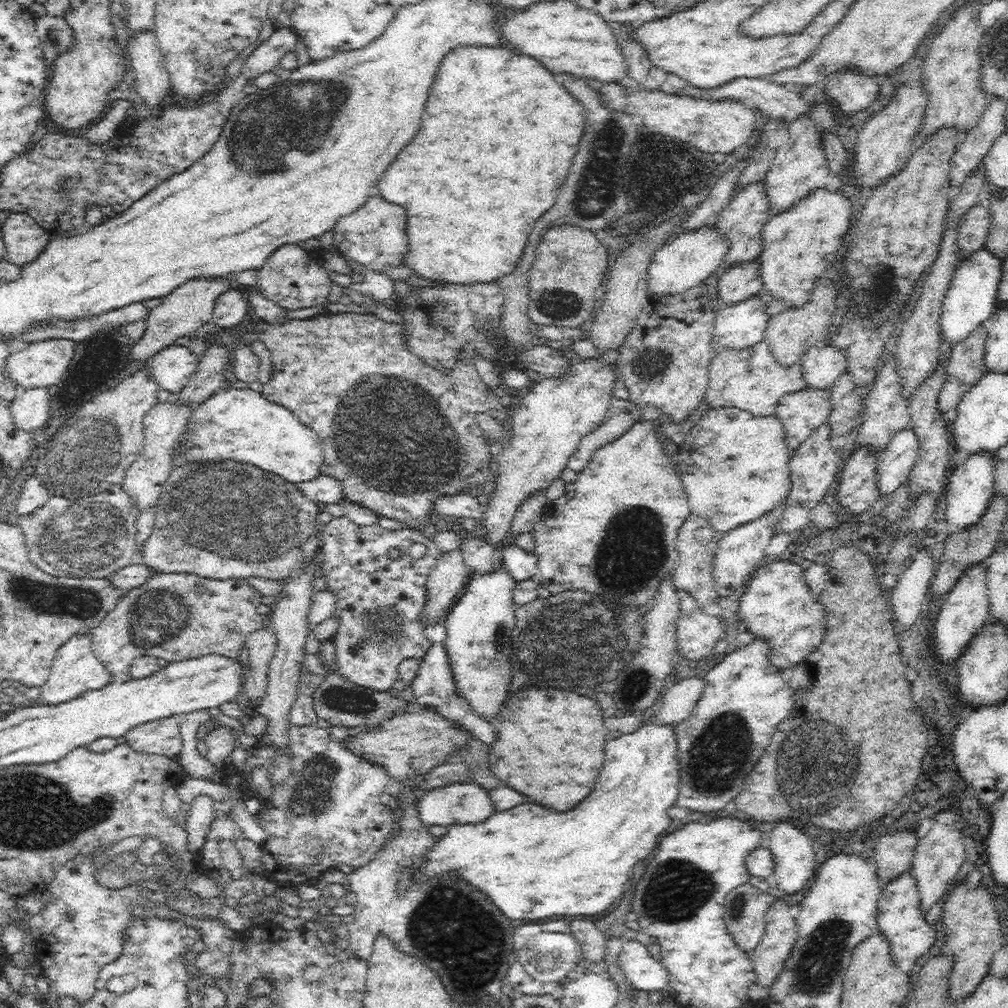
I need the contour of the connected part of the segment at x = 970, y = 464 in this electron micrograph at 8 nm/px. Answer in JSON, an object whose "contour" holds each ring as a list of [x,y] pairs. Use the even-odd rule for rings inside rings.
{"contour":[[[978,449],[974,453],[967,453],[964,464],[951,469],[947,476],[947,505],[943,517],[958,527],[964,528],[966,524],[974,524],[982,512],[986,510],[992,495],[995,493],[996,457],[990,449]]]}

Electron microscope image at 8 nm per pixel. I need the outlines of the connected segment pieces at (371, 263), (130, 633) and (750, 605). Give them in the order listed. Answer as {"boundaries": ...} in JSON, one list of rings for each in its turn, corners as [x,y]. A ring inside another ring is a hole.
{"boundaries":[[[[378,190],[366,198],[366,202],[350,214],[341,216],[333,227],[334,246],[349,260],[364,266],[365,270],[386,275],[390,268],[409,266],[409,236],[406,226],[406,208],[390,204],[380,198]]],[[[196,572],[151,573],[142,585],[122,594],[114,608],[93,628],[90,632],[93,649],[111,674],[127,674],[130,662],[144,655],[164,658],[168,662],[198,658],[210,652],[222,652],[226,656],[238,657],[249,636],[271,624],[270,615],[258,613],[262,596],[249,579],[218,580]]],[[[787,560],[763,563],[752,574],[752,578],[741,591],[738,613],[748,630],[773,644],[773,663],[780,664],[784,669],[794,667],[794,664],[798,664],[798,660],[802,660],[808,652],[818,648],[818,644],[822,642],[822,636],[826,634],[826,628],[828,628],[825,606],[818,600],[816,594],[812,594],[812,588],[806,582],[804,568],[796,562]]]]}

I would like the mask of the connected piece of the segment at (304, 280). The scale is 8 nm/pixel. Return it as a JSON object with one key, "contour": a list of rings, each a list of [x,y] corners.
{"contour":[[[282,244],[266,258],[257,269],[255,287],[267,300],[285,310],[299,310],[307,307],[321,307],[331,291],[332,281],[329,270],[322,265],[318,252],[300,248],[298,244]]]}

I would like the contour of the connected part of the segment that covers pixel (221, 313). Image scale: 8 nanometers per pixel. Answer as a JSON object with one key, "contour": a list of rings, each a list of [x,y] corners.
{"contour":[[[227,289],[219,294],[211,320],[217,328],[232,328],[247,314],[247,300],[238,290]]]}

